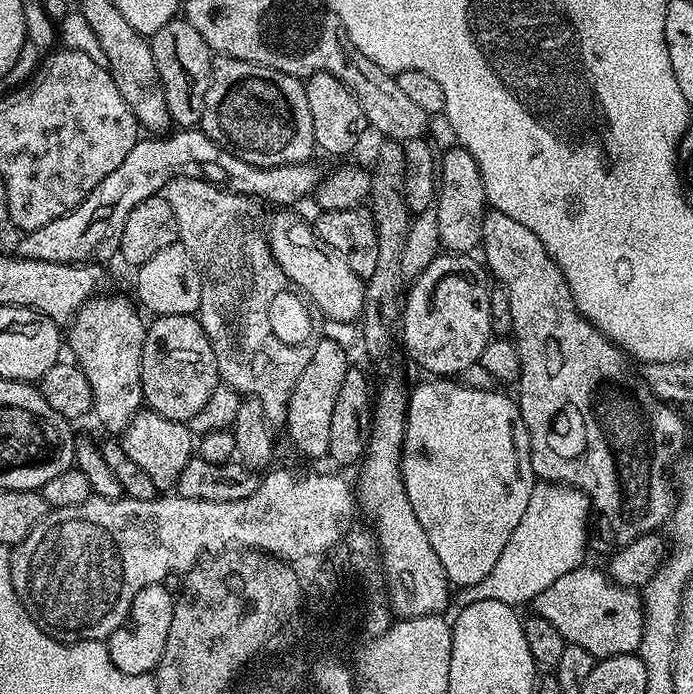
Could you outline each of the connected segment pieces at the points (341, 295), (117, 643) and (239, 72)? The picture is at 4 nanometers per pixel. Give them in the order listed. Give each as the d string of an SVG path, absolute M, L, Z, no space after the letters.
M288 210L273 212L276 213L268 220L266 239L268 249L272 251L285 281L289 285L297 284L309 296L307 299L315 305L325 321L348 324L359 321L364 314L365 281L354 274L350 266L346 266L344 259L329 244L320 240L311 223L303 224L300 220L292 220L288 213L291 211Z
M164 584L146 586L146 590L138 590L134 602L128 611L128 619L122 627L114 630L108 637L108 653L110 662L122 674L152 674L160 665L162 654L166 650L166 638L170 634L170 618L174 610L174 592Z
M216 56L212 66L212 81L206 90L206 102L198 125L218 146L259 168L283 164L303 164L313 159L316 148L314 118L310 118L310 102L306 102L304 80L299 76L282 74L261 64L251 64L238 58Z

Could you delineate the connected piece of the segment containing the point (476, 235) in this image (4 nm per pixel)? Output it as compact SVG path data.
M459 146L451 147L438 156L438 195L434 201L438 238L445 253L472 254L481 247L482 222L486 211L484 183L478 162L474 162L474 154Z

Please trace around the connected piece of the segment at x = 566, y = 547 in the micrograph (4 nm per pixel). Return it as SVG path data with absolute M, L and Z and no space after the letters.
M537 483L536 489L530 494L530 502L526 506L526 514L522 514L522 522L514 526L514 534L510 534L510 542L506 542L506 550L498 554L498 562L494 562L494 570L482 578L477 584L466 584L455 593L454 600L460 608L470 606L480 599L493 599L513 606L527 605L535 600L554 578L562 578L562 574L570 574L570 570L581 567L584 560L584 543L587 542L587 532L590 532L590 505L588 497L577 488L569 488L567 484Z

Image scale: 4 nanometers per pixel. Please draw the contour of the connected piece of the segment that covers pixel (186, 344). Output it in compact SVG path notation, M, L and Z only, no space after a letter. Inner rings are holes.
M195 315L157 316L147 325L142 346L142 390L144 404L151 411L167 420L190 422L220 383L210 338Z

